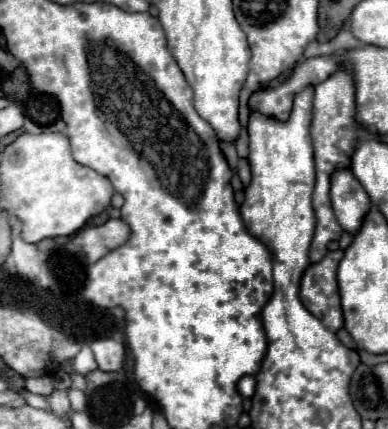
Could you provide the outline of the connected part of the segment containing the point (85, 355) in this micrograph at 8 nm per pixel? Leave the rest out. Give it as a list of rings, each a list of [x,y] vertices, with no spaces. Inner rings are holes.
[[[83,345],[83,349],[73,357],[73,369],[77,371],[77,373],[81,373],[81,375],[89,375],[91,371],[95,371],[97,369],[97,365],[95,365],[95,355],[91,353],[91,349],[87,347],[87,345]]]

